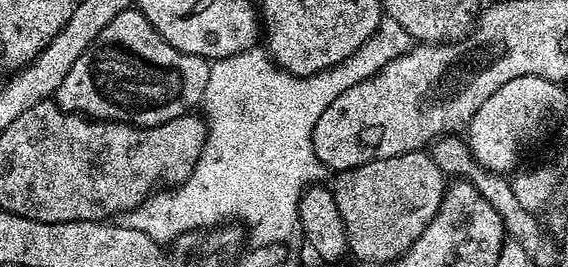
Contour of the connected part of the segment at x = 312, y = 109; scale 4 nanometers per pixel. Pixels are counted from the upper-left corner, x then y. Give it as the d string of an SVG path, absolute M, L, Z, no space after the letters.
M382 17L374 34L358 48L345 62L331 66L317 74L308 74L298 78L280 70L264 49L244 50L230 58L216 59L209 67L207 88L199 103L205 109L205 143L201 148L191 173L184 182L172 188L161 188L140 202L133 210L123 215L123 224L127 228L135 228L151 240L162 244L172 243L181 234L191 230L217 228L228 218L241 218L243 225L257 244L285 244L289 237L298 233L298 216L301 195L310 184L322 181L323 167L313 151L313 129L323 116L323 108L339 96L339 92L347 92L351 84L359 84L364 78L383 69L393 58L409 51L411 39L407 31L399 28L395 20Z

